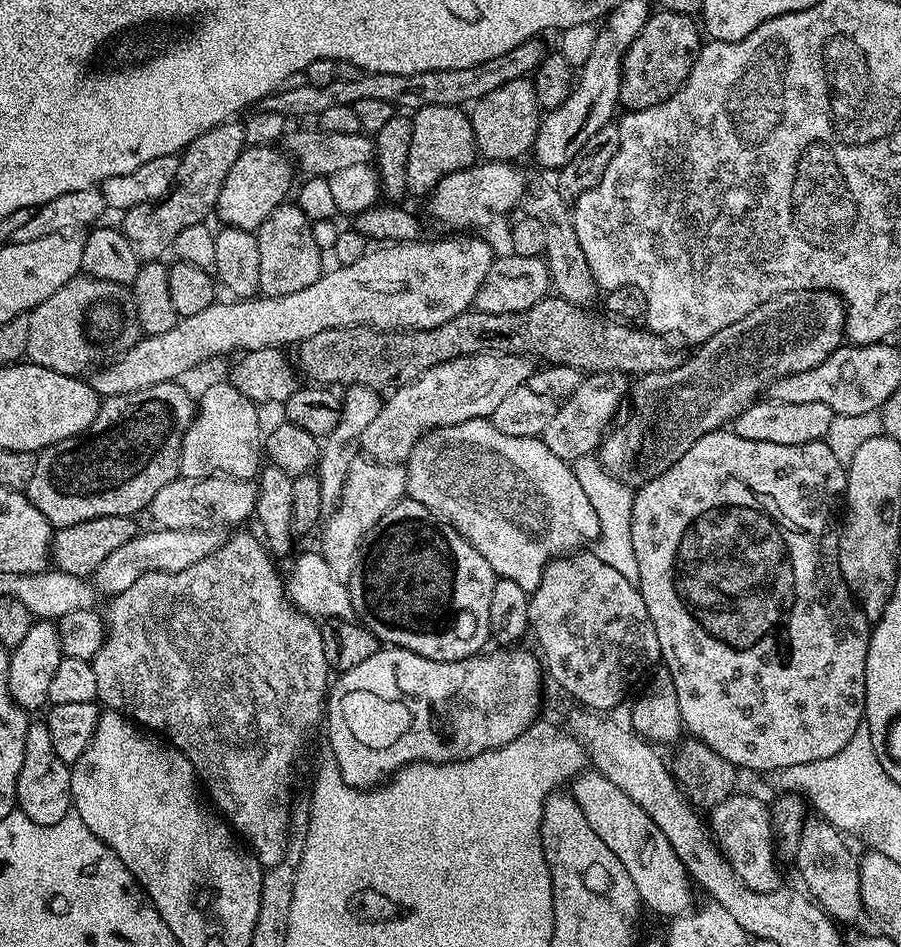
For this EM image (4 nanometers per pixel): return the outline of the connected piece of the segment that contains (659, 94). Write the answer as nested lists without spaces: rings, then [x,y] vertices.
[[[656,10],[642,26],[638,38],[630,42],[622,62],[622,86],[620,87],[621,109],[641,112],[650,106],[666,102],[686,82],[702,47],[701,29],[686,12]]]

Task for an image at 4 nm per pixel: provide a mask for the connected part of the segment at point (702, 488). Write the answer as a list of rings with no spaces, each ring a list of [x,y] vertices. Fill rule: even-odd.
[[[721,430],[698,438],[698,442],[694,442],[694,446],[690,446],[690,450],[686,450],[686,454],[682,454],[682,458],[678,458],[678,462],[674,462],[674,466],[670,466],[670,470],[662,470],[662,474],[658,474],[650,482],[639,485],[635,489],[632,497],[632,517],[630,518],[630,542],[634,542],[634,558],[638,558],[638,587],[642,594],[642,602],[646,602],[646,611],[650,614],[650,622],[654,622],[654,634],[658,634],[658,646],[660,647],[663,667],[670,670],[674,690],[678,690],[678,710],[680,711],[681,725],[687,731],[689,728],[692,731],[689,733],[695,739],[700,740],[706,746],[710,746],[710,750],[714,750],[714,754],[722,754],[722,758],[726,758],[726,762],[733,764],[737,770],[749,768],[752,772],[769,774],[782,767],[797,766],[802,763],[817,762],[819,759],[830,758],[832,755],[838,754],[850,742],[850,738],[852,738],[859,724],[864,722],[866,654],[868,653],[868,643],[872,637],[872,629],[866,614],[840,576],[840,567],[838,566],[838,546],[840,545],[841,530],[838,517],[842,512],[842,501],[847,485],[848,474],[845,461],[843,459],[840,461],[836,457],[835,450],[824,440],[806,442],[798,446],[778,446],[778,442],[750,442],[750,438],[738,438],[730,430]]]

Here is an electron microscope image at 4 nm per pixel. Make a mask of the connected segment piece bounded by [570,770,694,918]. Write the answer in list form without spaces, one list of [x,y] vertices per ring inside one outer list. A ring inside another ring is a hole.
[[[584,770],[571,781],[570,795],[576,799],[582,814],[586,814],[586,822],[590,822],[590,830],[618,854],[618,862],[626,866],[626,874],[630,874],[630,879],[634,882],[634,890],[638,890],[641,905],[652,912],[657,912],[660,916],[675,918],[683,916],[685,912],[693,907],[694,901],[688,897],[688,884],[690,877],[684,864],[674,854],[674,846],[670,846],[670,841],[658,826],[610,778],[606,778],[602,773],[595,770]]]

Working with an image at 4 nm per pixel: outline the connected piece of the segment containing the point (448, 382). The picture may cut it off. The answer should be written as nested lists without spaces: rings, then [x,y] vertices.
[[[483,352],[473,356],[459,356],[450,362],[442,362],[426,374],[422,374],[414,382],[403,384],[401,388],[395,389],[392,396],[381,403],[378,410],[378,418],[362,430],[358,441],[359,447],[364,447],[363,455],[370,460],[377,460],[379,464],[404,464],[408,456],[412,453],[412,448],[420,437],[433,428],[444,428],[447,424],[457,424],[467,420],[478,420],[481,418],[491,418],[494,410],[498,410],[498,405],[506,399],[506,394],[510,390],[518,390],[527,385],[534,371],[534,364],[526,356],[503,356],[497,352]]]

